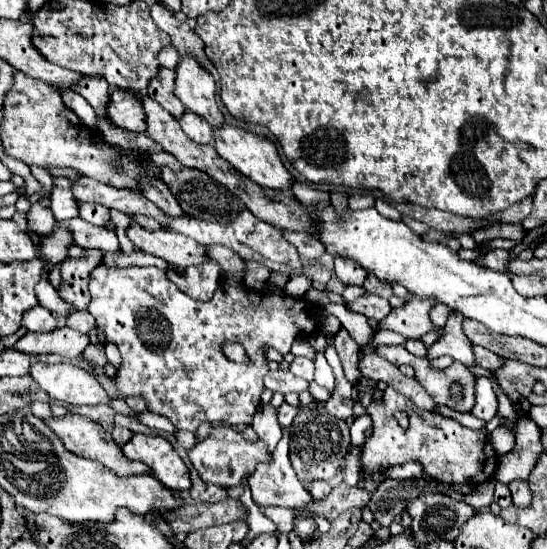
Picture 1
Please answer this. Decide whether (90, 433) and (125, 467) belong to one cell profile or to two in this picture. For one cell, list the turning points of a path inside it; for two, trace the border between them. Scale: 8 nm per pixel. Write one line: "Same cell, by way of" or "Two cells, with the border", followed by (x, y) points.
Same cell, by way of (105, 450)

